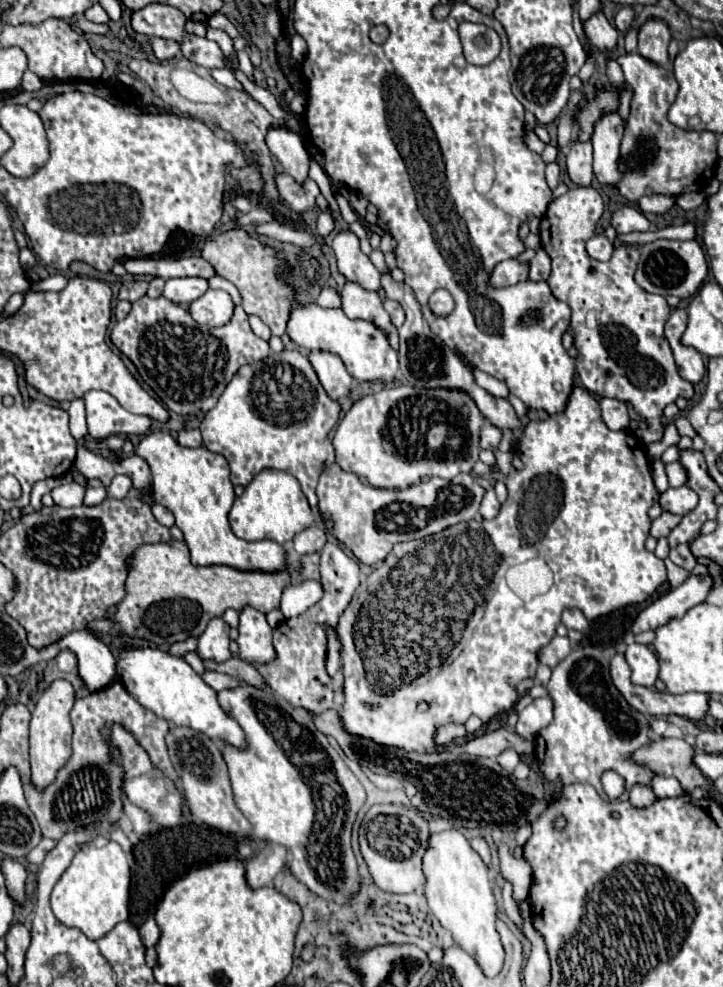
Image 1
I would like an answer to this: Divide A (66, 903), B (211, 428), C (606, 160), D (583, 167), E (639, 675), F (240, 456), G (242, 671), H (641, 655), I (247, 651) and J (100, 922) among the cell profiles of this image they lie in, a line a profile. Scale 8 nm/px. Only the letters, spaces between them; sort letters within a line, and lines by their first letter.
A J
B F
C
D
E H
G
I

